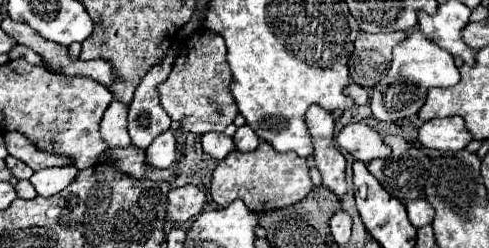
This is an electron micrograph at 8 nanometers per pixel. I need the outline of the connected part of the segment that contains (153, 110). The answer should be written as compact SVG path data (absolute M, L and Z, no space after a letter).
M179 45L167 49L167 55L161 59L161 63L153 65L151 71L147 71L135 91L135 97L129 105L129 135L133 145L137 147L147 149L151 141L167 131L171 125L171 117L163 111L159 103L157 85L161 85L169 77L177 55Z

